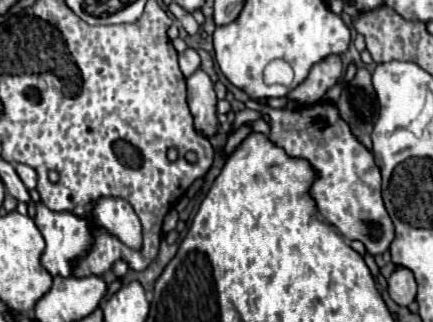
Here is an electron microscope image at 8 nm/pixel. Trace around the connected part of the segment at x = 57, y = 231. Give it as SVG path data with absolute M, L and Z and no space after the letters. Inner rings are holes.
M38 203L36 205L36 217L34 217L44 241L46 241L46 251L42 255L42 265L50 271L50 275L62 275L70 277L72 275L72 265L70 261L74 257L82 257L90 245L92 245L92 235L88 231L88 223L82 221L82 217L74 217L72 213L56 213L46 209L46 205Z

